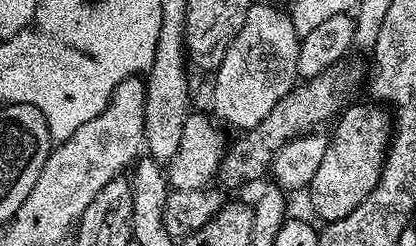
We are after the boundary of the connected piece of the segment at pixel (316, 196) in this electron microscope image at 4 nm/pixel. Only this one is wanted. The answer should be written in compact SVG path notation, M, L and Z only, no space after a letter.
M349 105L331 127L333 130L330 130L326 156L322 156L322 164L318 172L314 172L312 185L306 190L306 195L312 201L312 210L321 218L321 223L327 224L350 216L350 212L354 212L354 208L358 208L358 204L362 204L362 200L374 192L382 176L394 122L383 105L371 105Z

